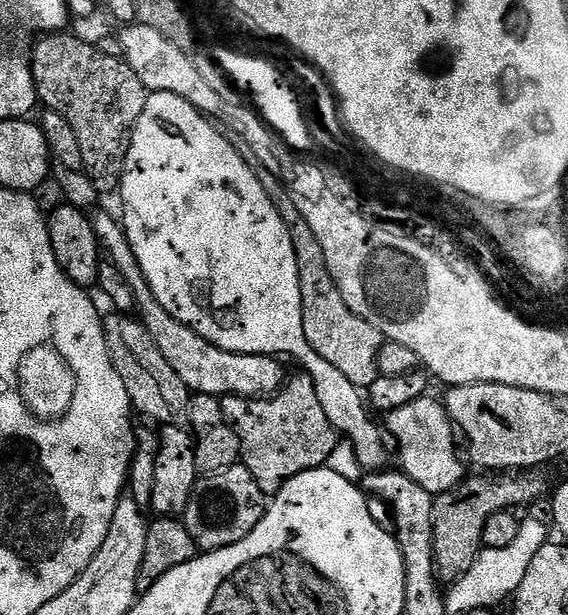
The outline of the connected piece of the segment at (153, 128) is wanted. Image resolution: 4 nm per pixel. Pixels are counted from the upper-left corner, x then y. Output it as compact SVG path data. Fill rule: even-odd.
M170 92L149 93L146 108L142 108L142 116L134 128L130 152L126 156L126 168L118 191L118 199L120 198L121 204L124 205L122 225L130 240L130 248L134 248L134 256L138 256L142 276L146 276L146 284L150 284L150 292L154 292L154 296L158 296L158 304L162 304L162 308L166 308L166 312L170 312L170 316L174 316L174 320L186 324L186 328L190 328L210 344L214 344L226 352L238 352L239 354L285 356L284 354L293 353L293 358L300 364L299 369L310 376L318 401L321 402L321 407L325 410L326 416L329 417L331 426L338 434L346 437L346 440L355 448L355 458L361 469L366 472L381 470L387 465L386 448L380 440L382 430L381 427L379 430L370 420L371 413L361 389L346 379L346 376L338 368L327 363L309 344L305 343L301 350L297 350L299 346L302 346L302 331L300 329L302 292L298 284L298 260L294 256L292 237L278 212L278 208L274 208L270 196L266 196L266 188L262 188L259 173L248 167L249 159L243 153L240 155L219 132L221 133L205 115L194 109L186 100L182 100L182 96L174 96Z

